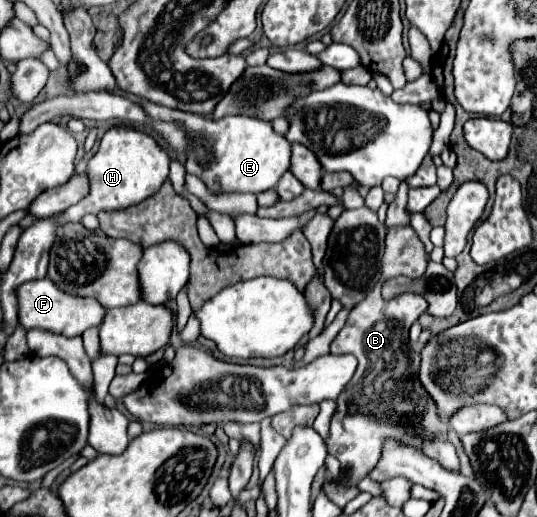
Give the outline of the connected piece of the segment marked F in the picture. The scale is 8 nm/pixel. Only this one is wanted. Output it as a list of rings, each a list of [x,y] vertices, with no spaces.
[[[48,277],[22,283],[16,289],[16,293],[18,293],[18,305],[20,305],[18,317],[20,317],[20,325],[24,329],[38,327],[38,329],[48,329],[48,331],[54,331],[54,333],[74,337],[74,335],[82,335],[90,327],[100,327],[100,323],[106,315],[106,309],[100,303],[96,303],[96,299],[68,295],[68,293],[60,291],[52,283],[52,279],[48,279]]]

